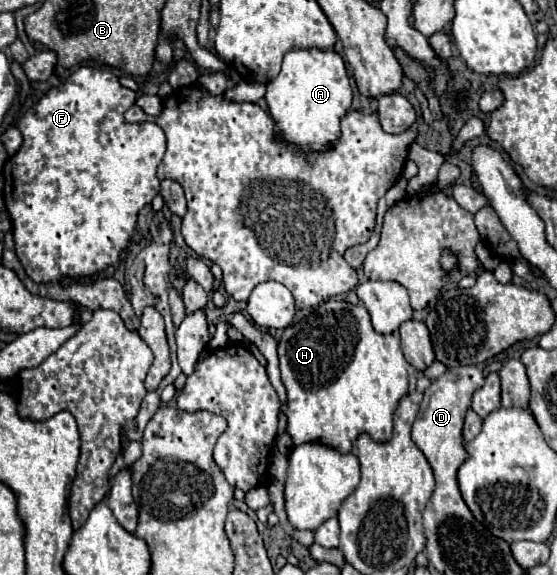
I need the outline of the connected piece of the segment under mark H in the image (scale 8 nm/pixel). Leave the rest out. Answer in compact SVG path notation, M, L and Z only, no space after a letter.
M326 300L324 304L320 304L312 314L304 316L302 320L298 320L296 324L288 326L278 342L278 358L280 358L280 372L282 372L282 384L286 386L286 400L288 400L288 434L292 436L292 446L300 446L306 442L320 442L324 446L330 446L342 454L352 452L356 438L366 432L370 434L370 438L374 442L388 442L388 438L392 436L392 414L398 406L398 402L408 394L408 362L402 356L400 350L400 338L396 338L394 334L378 334L374 332L372 324L370 324L370 314L362 304L350 304L350 302L342 302L342 300Z

